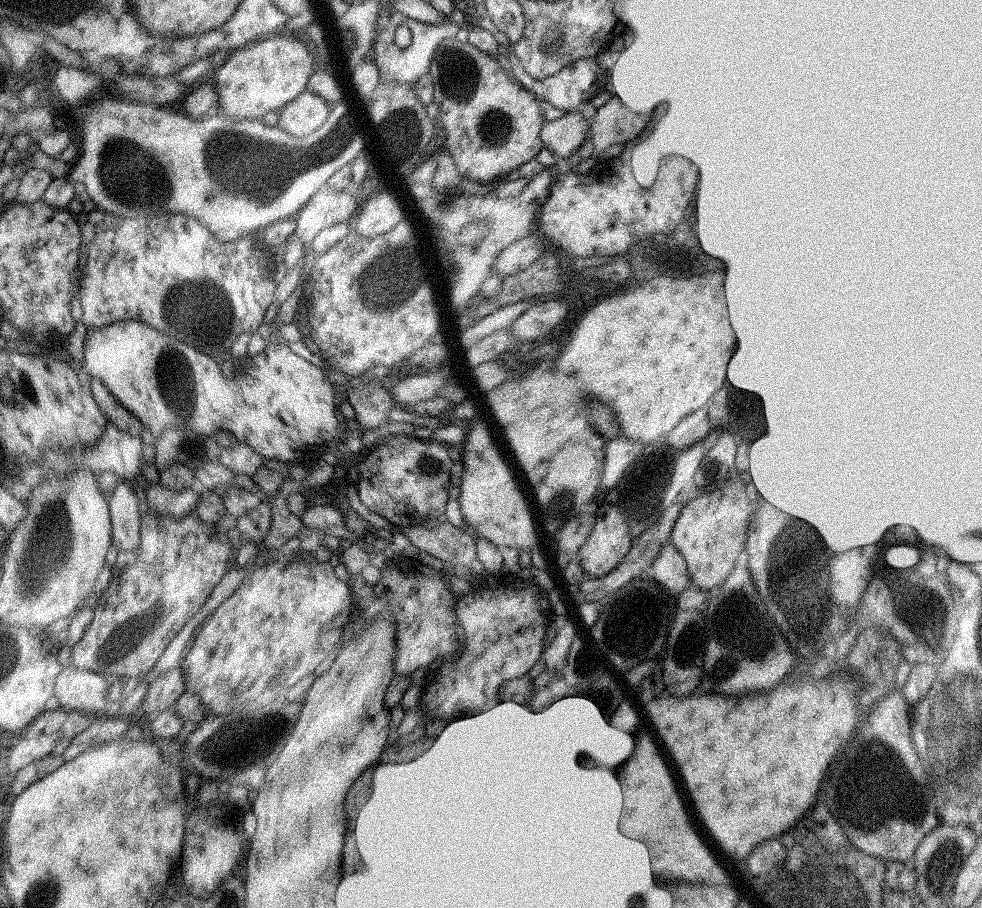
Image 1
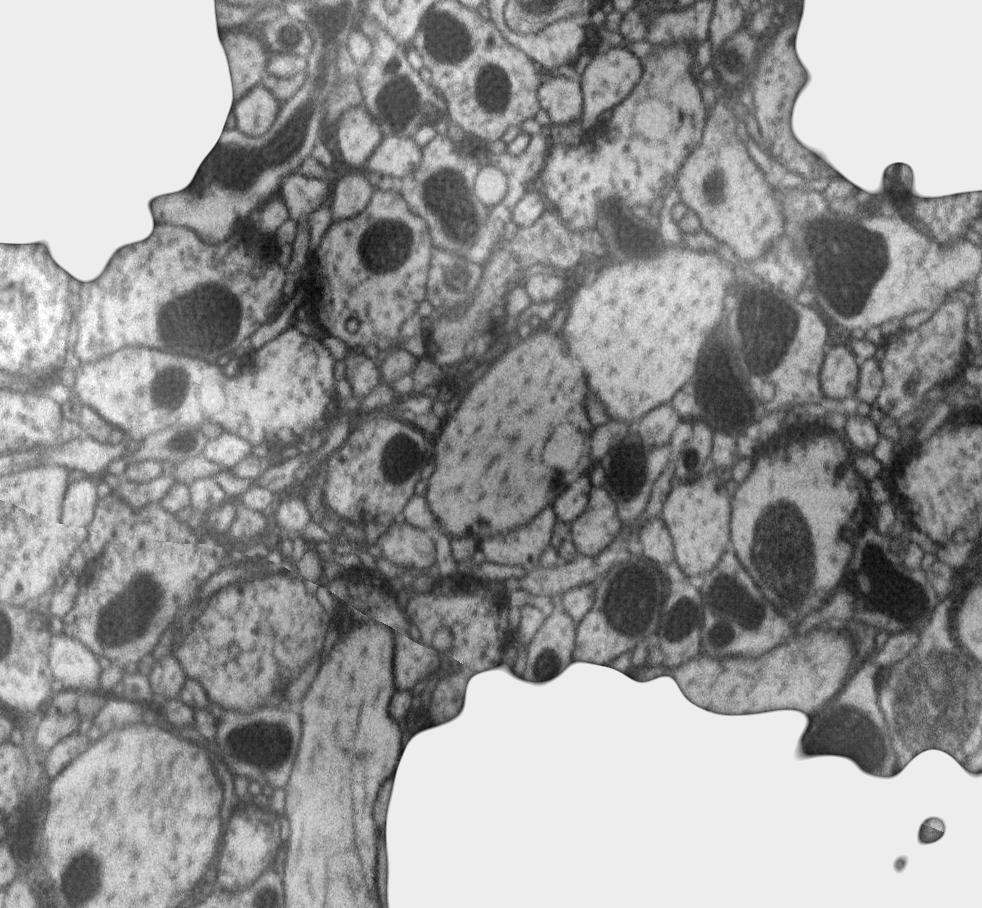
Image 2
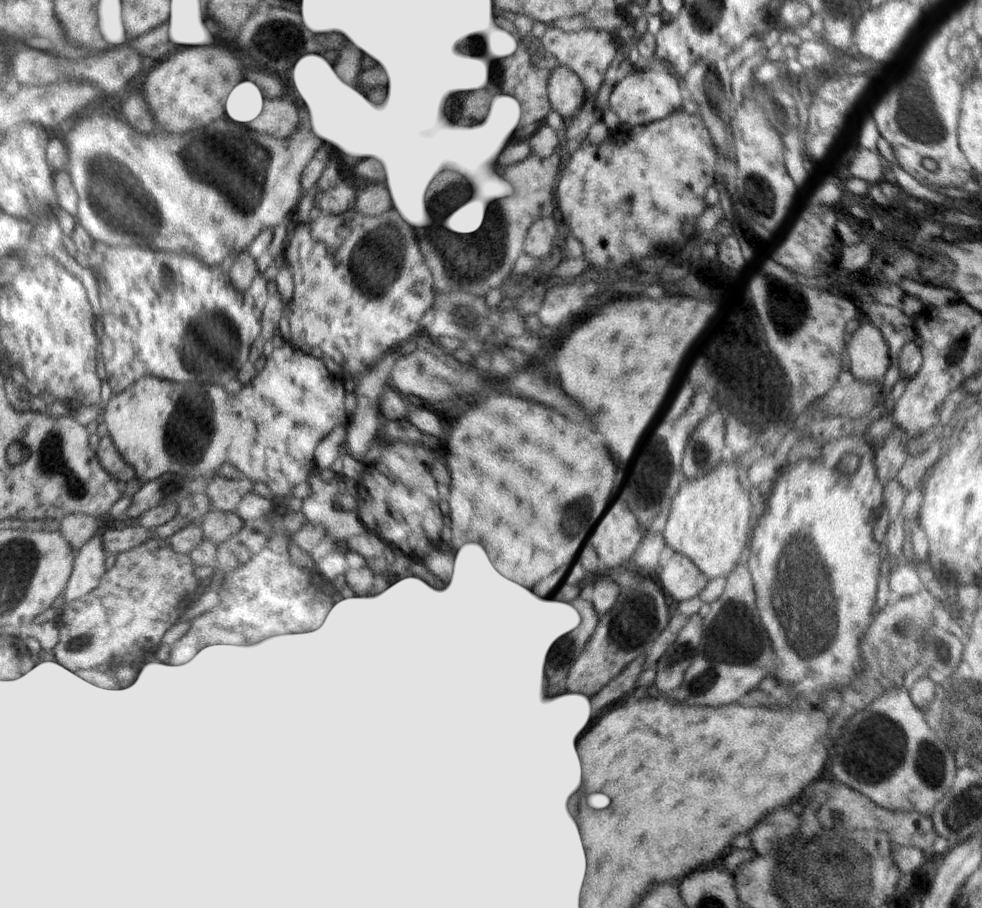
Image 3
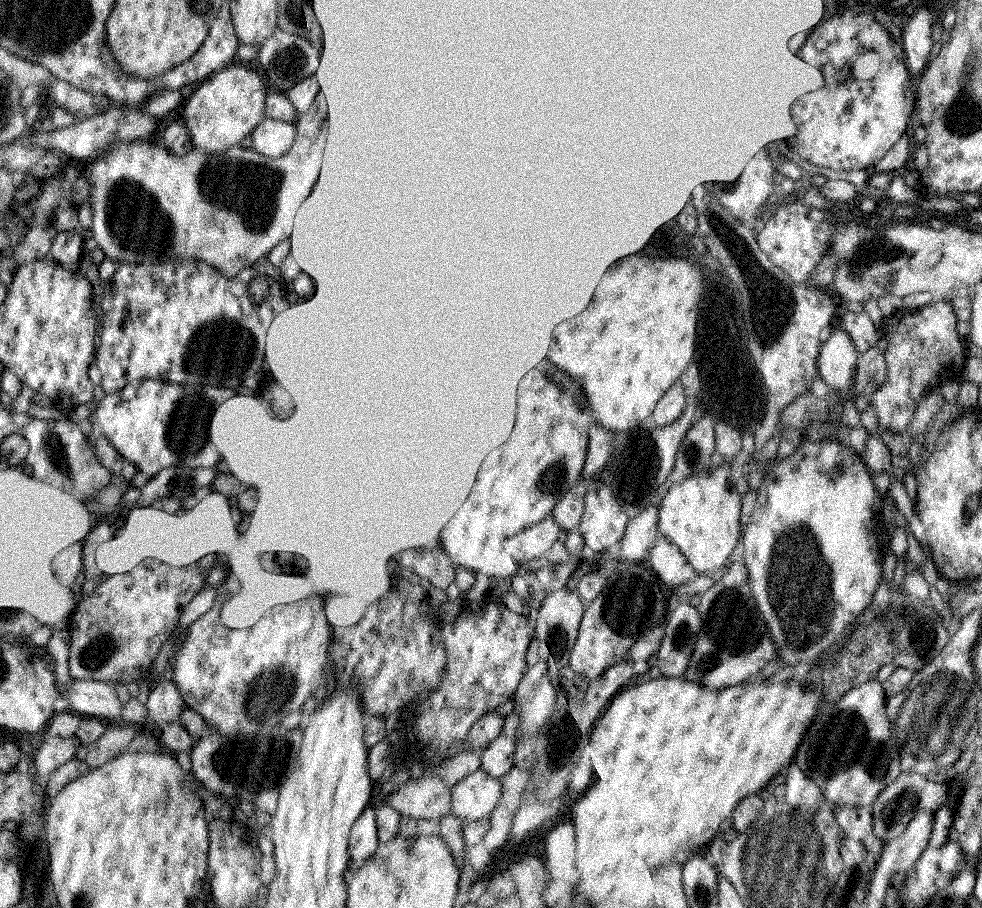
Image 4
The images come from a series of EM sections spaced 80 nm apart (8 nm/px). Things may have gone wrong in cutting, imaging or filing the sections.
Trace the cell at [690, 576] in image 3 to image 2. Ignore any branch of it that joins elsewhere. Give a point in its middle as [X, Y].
[657, 546]

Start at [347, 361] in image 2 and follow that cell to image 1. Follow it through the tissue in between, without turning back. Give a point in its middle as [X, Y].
[370, 400]

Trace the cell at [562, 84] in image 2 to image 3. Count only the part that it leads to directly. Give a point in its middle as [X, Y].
[568, 93]

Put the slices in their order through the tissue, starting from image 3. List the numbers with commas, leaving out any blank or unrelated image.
3, 4, 1, 2

